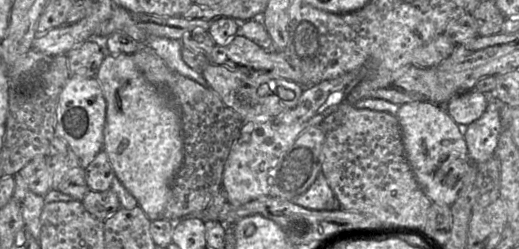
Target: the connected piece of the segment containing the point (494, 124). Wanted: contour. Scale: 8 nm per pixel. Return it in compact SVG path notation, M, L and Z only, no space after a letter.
M489 96L483 115L469 124L464 131L468 155L472 163L480 164L495 156L501 131L500 103L494 96Z

